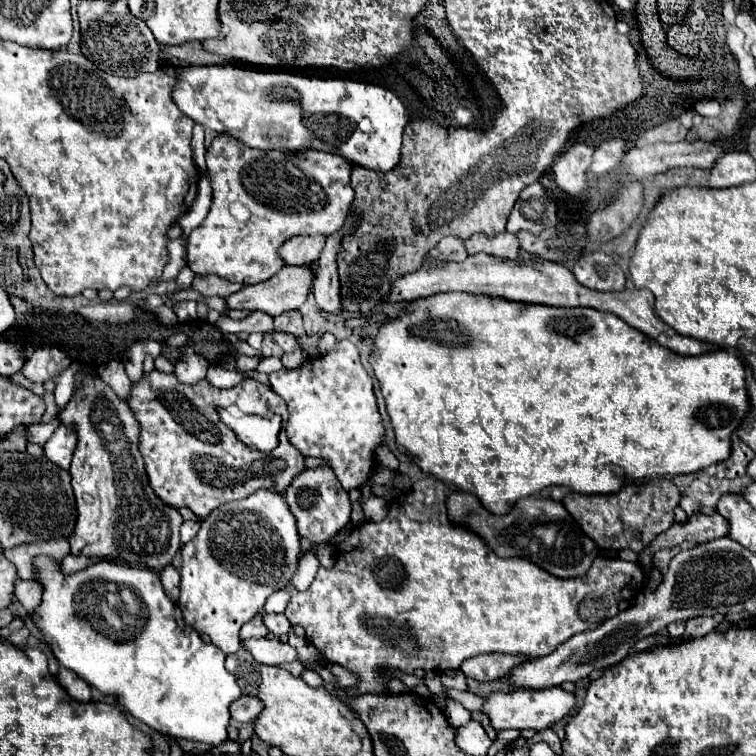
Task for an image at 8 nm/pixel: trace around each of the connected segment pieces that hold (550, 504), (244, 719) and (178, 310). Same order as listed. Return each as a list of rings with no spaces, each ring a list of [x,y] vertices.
[[[452,491],[448,497],[448,513],[448,517],[452,517],[456,525],[468,525],[468,529],[480,533],[480,537],[484,537],[484,541],[492,545],[498,557],[528,559],[552,573],[554,577],[568,579],[586,575],[594,557],[598,557],[600,553],[596,543],[582,533],[582,529],[570,517],[564,505],[552,499],[526,497],[520,499],[510,513],[494,515],[480,503],[478,497],[462,491]]]
[[[242,695],[236,701],[232,701],[230,717],[236,723],[252,723],[256,719],[256,715],[260,713],[260,709],[262,709],[262,703],[258,699]]]
[[[184,301],[184,303],[176,303],[174,313],[178,315],[180,323],[186,323],[190,319],[196,319],[196,301]]]

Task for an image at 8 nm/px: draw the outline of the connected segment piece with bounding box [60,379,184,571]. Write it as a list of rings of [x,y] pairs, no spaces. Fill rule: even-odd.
[[[96,379],[96,385],[72,395],[60,419],[64,425],[76,425],[78,433],[78,447],[70,467],[78,509],[76,529],[68,539],[72,555],[108,561],[124,559],[154,571],[164,569],[180,551],[178,531],[184,519],[176,509],[160,501],[148,483],[146,465],[138,449],[140,423],[132,409]]]

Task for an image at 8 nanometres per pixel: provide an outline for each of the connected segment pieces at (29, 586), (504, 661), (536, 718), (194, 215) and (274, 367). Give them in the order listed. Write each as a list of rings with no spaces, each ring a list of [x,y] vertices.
[[[20,579],[20,583],[16,583],[16,599],[22,603],[22,607],[26,609],[30,619],[34,617],[36,609],[42,603],[42,593],[44,593],[44,587],[38,581],[22,581]]]
[[[488,653],[464,661],[460,669],[466,677],[472,677],[476,681],[494,681],[496,677],[504,677],[504,673],[508,673],[508,669],[520,661],[526,661],[526,657],[504,657],[504,653]]]
[[[546,689],[544,693],[492,693],[484,703],[484,713],[496,731],[502,729],[534,729],[536,733],[550,729],[554,723],[562,721],[576,705],[576,697],[564,689]]]
[[[208,171],[202,173],[198,187],[200,187],[200,189],[198,189],[198,197],[196,197],[194,205],[190,207],[190,211],[188,211],[184,217],[178,219],[178,223],[180,223],[180,227],[182,227],[182,231],[184,231],[186,235],[190,235],[192,229],[200,227],[202,221],[206,219],[208,211],[210,211],[210,203],[212,203],[212,185],[210,185],[210,173],[208,173]]]
[[[262,357],[262,361],[260,361],[258,367],[256,367],[258,373],[265,373],[266,375],[276,373],[278,369],[284,369],[284,365],[282,365],[282,361],[276,359],[276,357]]]

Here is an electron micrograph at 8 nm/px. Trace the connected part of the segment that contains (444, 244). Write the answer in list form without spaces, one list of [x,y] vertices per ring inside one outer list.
[[[444,237],[430,253],[432,259],[440,259],[440,261],[464,261],[468,257],[466,247],[464,247],[464,239],[460,237]]]

